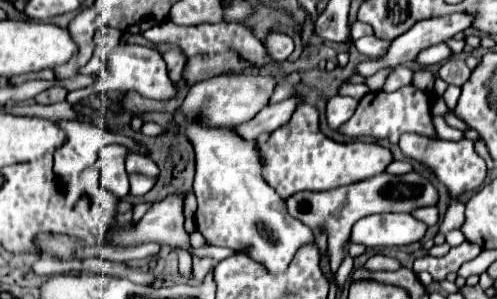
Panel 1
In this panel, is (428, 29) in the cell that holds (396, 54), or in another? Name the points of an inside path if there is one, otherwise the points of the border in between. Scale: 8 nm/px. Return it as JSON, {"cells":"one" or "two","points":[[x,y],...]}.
{"cells":"one","points":[[411,38]]}

